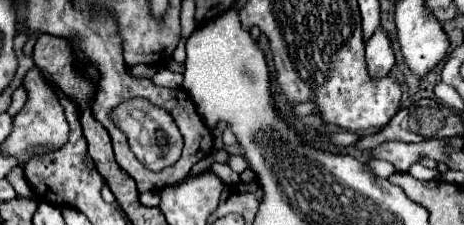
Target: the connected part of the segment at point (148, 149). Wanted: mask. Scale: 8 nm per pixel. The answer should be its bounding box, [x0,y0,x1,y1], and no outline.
[111,99,182,171]

